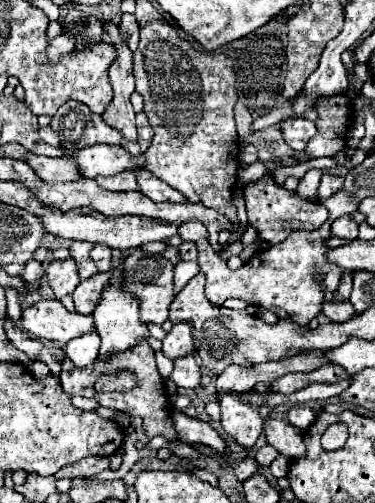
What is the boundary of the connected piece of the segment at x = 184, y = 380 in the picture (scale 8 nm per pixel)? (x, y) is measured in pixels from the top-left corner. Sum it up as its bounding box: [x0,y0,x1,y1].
[171,356,201,390]

